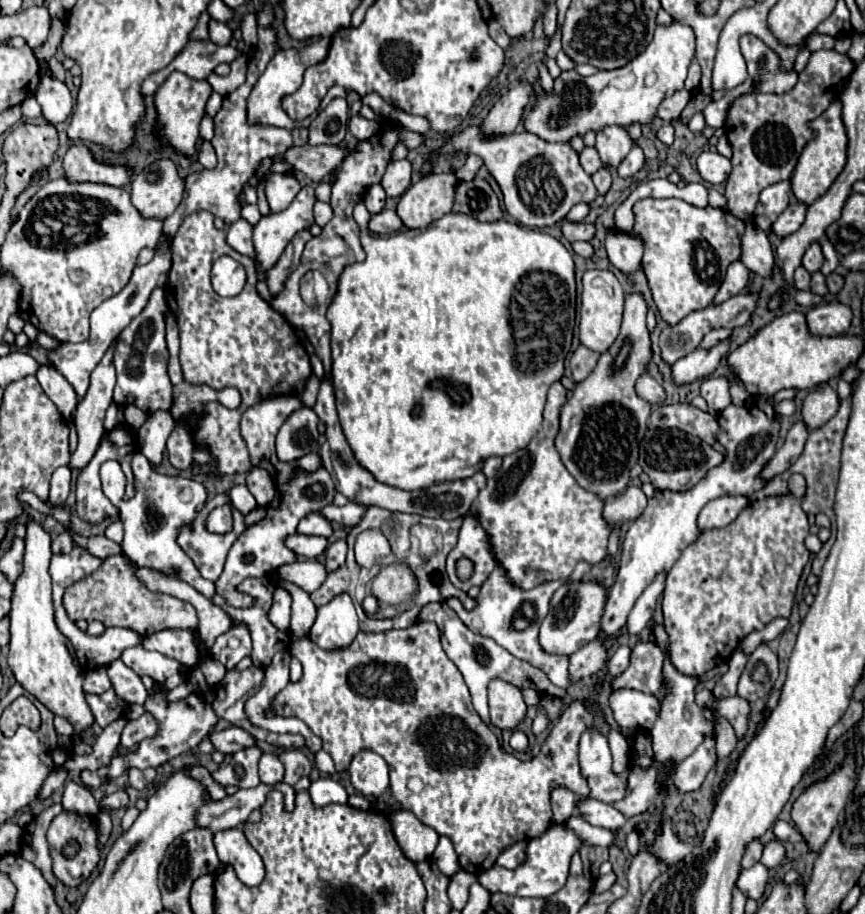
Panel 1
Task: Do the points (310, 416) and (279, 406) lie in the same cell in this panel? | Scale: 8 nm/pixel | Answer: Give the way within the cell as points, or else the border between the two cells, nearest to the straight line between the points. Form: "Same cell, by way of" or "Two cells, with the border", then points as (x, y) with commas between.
Two cells, with the border (304, 406), (294, 411), (284, 421), (282, 427), (280, 427), (275, 440), (275, 452), (277, 458), (283, 462), (292, 462), (304, 455), (318, 452)

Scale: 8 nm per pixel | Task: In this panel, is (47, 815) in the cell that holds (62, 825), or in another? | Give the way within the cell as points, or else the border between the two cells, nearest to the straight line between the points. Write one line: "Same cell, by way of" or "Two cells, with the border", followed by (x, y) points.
Two cells, with the border (59, 882), (53, 872), (53, 861), (50, 857), (46, 835), (54, 817), (63, 813), (63, 810)

